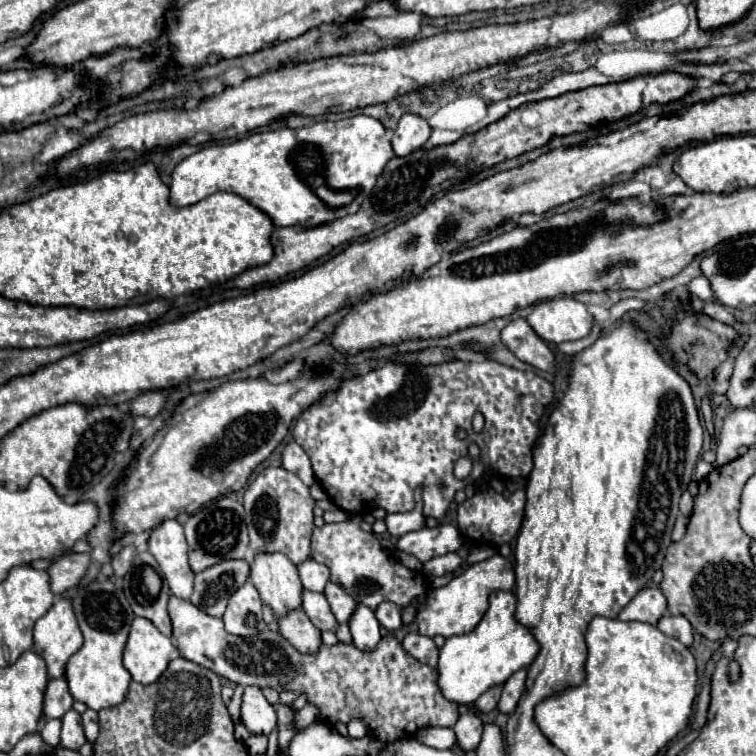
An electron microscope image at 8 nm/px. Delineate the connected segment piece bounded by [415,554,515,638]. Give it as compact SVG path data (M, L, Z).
M495 554L489 560L471 564L461 576L455 576L449 584L441 586L441 588L433 588L427 594L425 604L421 604L415 614L415 624L419 628L419 634L429 636L429 638L441 634L441 636L449 638L449 636L471 632L479 624L479 620L483 618L483 614L489 606L489 602L487 602L489 594L493 590L513 590L513 586L515 586L513 566L501 554Z

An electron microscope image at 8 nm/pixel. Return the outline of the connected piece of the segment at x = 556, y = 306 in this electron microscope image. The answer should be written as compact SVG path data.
M569 296L539 302L525 320L539 338L553 344L587 336L595 322L587 306Z

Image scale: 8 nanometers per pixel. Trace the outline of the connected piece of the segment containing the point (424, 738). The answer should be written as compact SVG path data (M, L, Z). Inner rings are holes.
M423 728L423 730L419 730L415 740L423 742L431 748L439 748L439 750L453 748L455 742L457 742L455 732L451 728Z

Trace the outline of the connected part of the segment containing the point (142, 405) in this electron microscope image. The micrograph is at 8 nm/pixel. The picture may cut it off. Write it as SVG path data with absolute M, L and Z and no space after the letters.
M145 392L141 396L137 396L135 400L129 402L129 412L131 416L147 416L153 418L163 410L165 404L165 394L163 392Z

